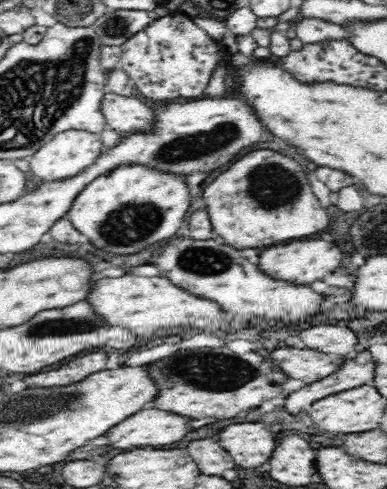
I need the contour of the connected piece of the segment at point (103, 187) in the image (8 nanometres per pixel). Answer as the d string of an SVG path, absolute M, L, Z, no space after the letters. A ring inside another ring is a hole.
M134 164L118 166L91 181L72 202L68 219L90 243L116 255L136 253L152 243L172 237L185 221L190 193L184 176Z

